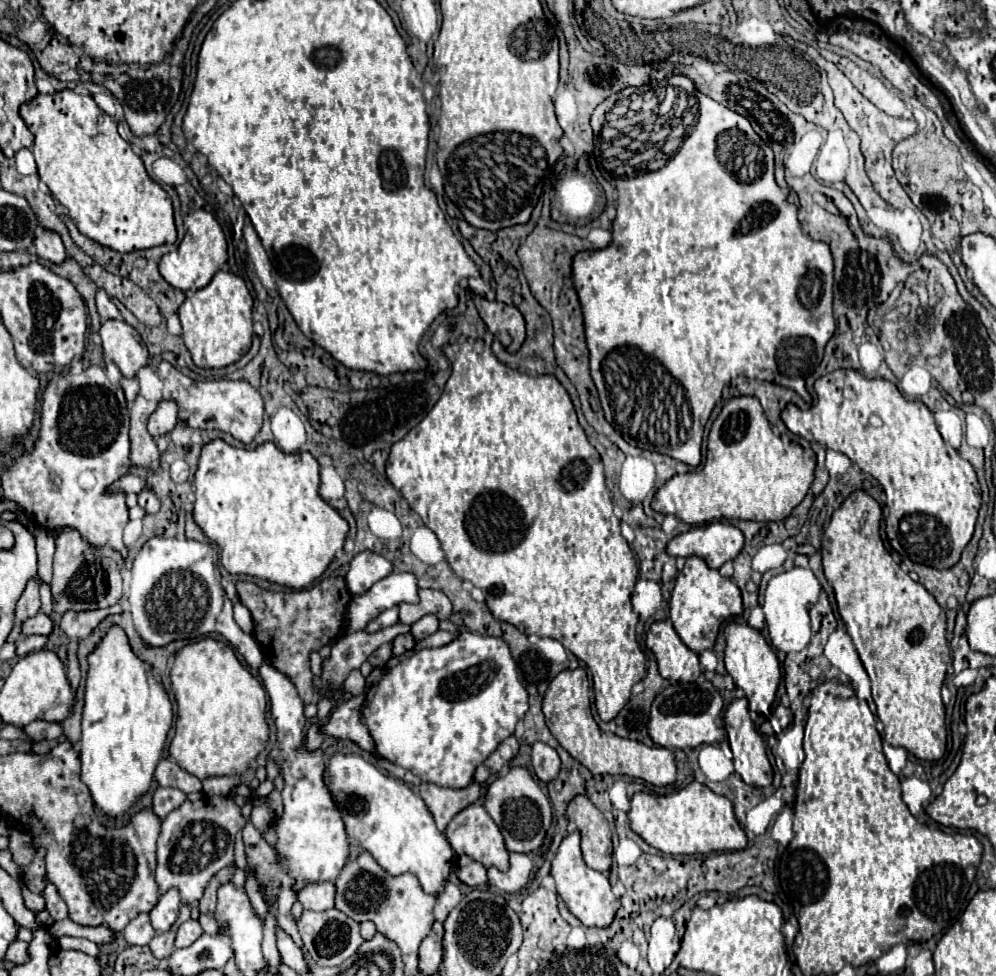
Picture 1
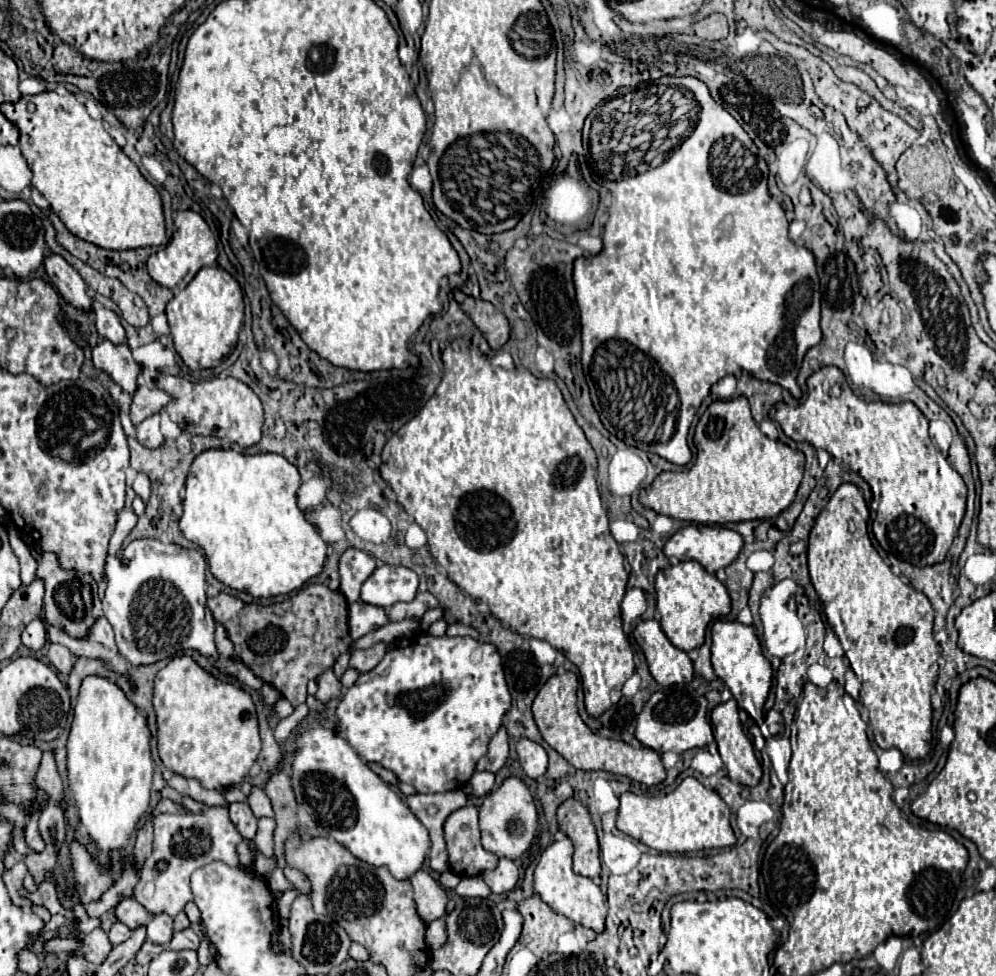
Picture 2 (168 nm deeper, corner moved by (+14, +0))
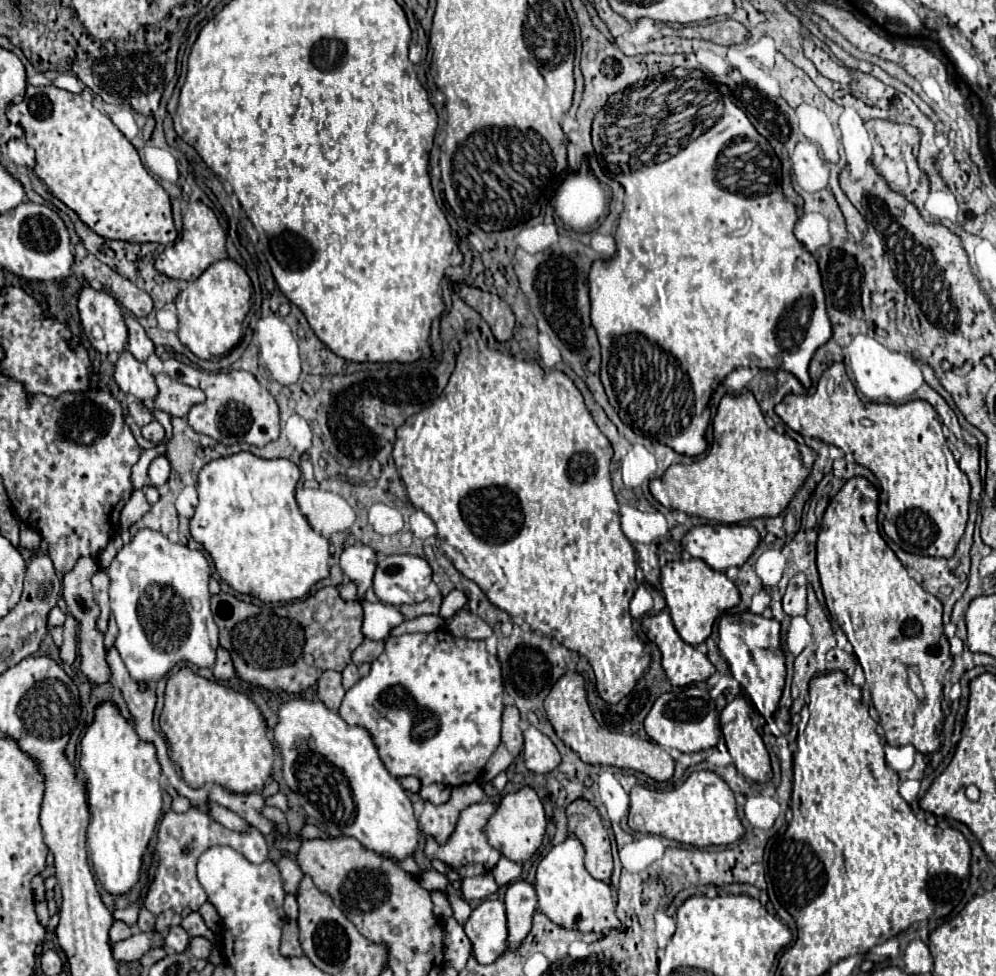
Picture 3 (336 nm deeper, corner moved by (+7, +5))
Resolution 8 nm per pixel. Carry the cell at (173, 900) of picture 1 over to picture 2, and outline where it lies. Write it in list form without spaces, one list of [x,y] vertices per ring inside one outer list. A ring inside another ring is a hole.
[[[164,912],[154,914],[152,920],[146,924],[146,928],[148,928],[148,940],[152,940],[156,944],[168,944],[170,936],[174,932],[172,918],[168,914],[164,914]]]

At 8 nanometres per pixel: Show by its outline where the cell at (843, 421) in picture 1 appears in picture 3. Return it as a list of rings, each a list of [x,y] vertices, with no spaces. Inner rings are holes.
[[[833,363],[819,379],[817,391],[813,395],[787,395],[775,413],[797,433],[805,437],[821,439],[827,445],[835,445],[845,453],[851,453],[855,461],[875,473],[880,487],[887,493],[889,513],[883,521],[885,535],[897,543],[903,551],[913,555],[929,557],[951,557],[963,537],[967,525],[967,505],[969,505],[969,479],[959,469],[951,451],[947,449],[945,435],[941,431],[941,421],[937,411],[921,399],[893,405],[893,403],[863,403],[851,379],[845,373],[843,363]]]

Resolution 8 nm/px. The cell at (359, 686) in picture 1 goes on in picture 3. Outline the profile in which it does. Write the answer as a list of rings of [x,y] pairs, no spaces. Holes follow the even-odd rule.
[[[325,671],[319,681],[317,681],[319,689],[317,689],[317,695],[319,699],[331,709],[331,711],[337,711],[341,701],[343,701],[343,695],[345,695],[345,689],[341,685],[341,673],[337,671]]]

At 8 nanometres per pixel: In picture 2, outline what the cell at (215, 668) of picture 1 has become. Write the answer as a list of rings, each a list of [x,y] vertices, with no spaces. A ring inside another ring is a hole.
[[[188,654],[174,656],[156,676],[154,682],[154,710],[158,726],[158,754],[164,766],[184,778],[198,780],[204,788],[222,790],[230,784],[240,784],[250,772],[260,752],[258,720],[252,698],[238,684],[226,684],[204,670]]]

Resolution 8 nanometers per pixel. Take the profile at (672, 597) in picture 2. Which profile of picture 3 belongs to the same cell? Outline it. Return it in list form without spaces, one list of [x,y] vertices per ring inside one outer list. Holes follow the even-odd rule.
[[[681,559],[667,563],[661,569],[661,587],[677,633],[689,645],[703,643],[711,635],[715,619],[739,603],[735,583],[727,579],[723,571],[711,569],[703,559]]]

